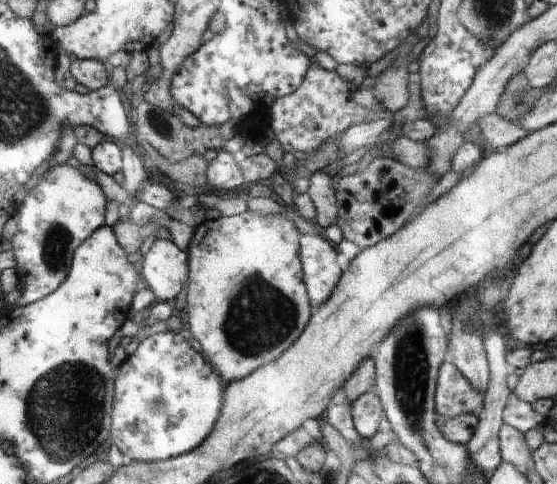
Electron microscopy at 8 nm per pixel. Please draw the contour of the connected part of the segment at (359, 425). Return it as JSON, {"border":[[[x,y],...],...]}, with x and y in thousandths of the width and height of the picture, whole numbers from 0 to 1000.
{"border":[[[671,806],[661,808],[634,831],[632,872],[650,905],[662,909],[680,888],[689,845]]]}

